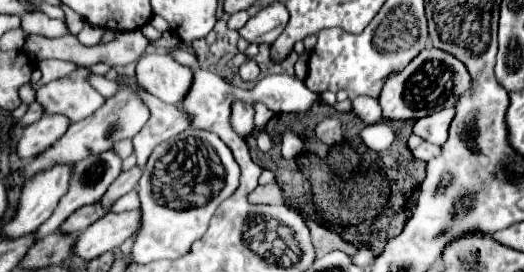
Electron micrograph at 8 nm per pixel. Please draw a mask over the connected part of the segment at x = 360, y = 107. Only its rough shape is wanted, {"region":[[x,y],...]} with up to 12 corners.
{"region":[[367,95],[351,101],[355,111],[365,123],[377,123],[381,105]]}

